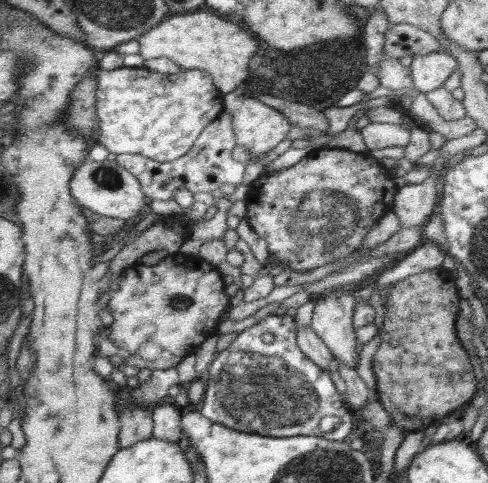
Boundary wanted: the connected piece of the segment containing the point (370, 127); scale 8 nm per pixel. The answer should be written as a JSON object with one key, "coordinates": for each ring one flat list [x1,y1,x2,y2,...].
{"coordinates":[[372,122,368,123,360,134,368,153,376,149,388,148,388,146,402,148,410,142,410,129,403,128,400,124]]}

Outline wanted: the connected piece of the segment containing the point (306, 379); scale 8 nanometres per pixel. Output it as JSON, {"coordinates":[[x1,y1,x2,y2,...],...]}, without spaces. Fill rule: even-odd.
{"coordinates":[[292,312,286,315,266,315,239,334,229,348,217,353,208,367,203,398,196,405,199,413,210,421,240,432,258,432,259,435,273,437,319,436,344,441,354,428,351,409,336,390,329,372,322,370,298,349,296,326],[328,415,339,416,341,424,330,432,322,432,319,428,320,420]]}

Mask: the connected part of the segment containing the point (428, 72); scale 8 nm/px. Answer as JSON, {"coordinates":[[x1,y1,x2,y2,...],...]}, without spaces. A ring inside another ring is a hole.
{"coordinates":[[445,51,414,55,409,67,416,89,423,93,442,87,457,68,458,60]]}

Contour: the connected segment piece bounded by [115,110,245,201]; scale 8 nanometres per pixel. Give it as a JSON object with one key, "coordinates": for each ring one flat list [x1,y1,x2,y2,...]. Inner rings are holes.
{"coordinates":[[224,110,214,122,210,122,200,132,194,146,184,156,172,162,158,162,140,154,119,154,115,161,136,177,148,201,168,201,180,188,186,188,192,194,195,192,218,194,225,188,231,189,242,184,245,164,234,160,232,157,234,148,236,148,236,135,232,131,232,115]]}

